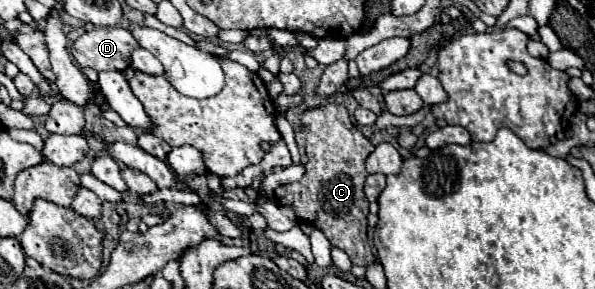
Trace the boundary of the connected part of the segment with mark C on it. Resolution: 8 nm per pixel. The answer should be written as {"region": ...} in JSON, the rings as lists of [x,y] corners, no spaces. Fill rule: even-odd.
{"region":[[[326,103],[306,109],[300,115],[300,133],[306,145],[306,171],[298,183],[282,185],[276,189],[276,201],[290,203],[296,209],[300,221],[308,221],[324,231],[328,241],[348,253],[354,265],[366,267],[374,261],[368,243],[368,199],[364,195],[366,167],[364,161],[374,151],[374,145],[362,131],[350,121],[344,105]],[[348,159],[352,163],[348,163]]]}

